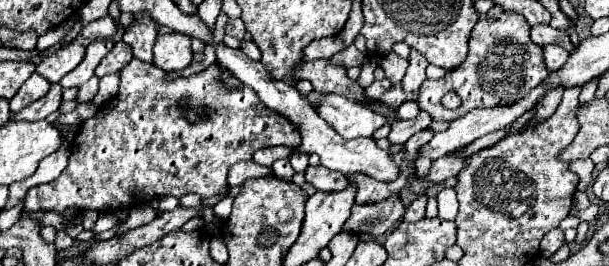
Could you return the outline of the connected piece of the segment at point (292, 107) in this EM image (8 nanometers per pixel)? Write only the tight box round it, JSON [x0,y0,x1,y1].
[215,42,405,182]

